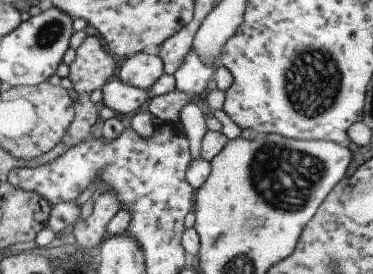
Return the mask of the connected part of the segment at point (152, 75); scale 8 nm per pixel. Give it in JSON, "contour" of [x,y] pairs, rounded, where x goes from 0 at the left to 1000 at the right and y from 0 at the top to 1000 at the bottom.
{"contour":[[[383,190],[351,204],[332,226],[316,281],[340,310],[399,332],[408,325],[408,310],[442,266],[448,266],[442,234],[426,201]]]}

